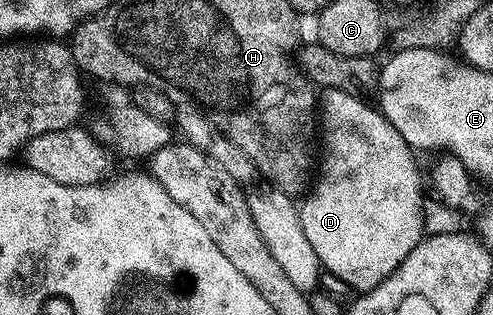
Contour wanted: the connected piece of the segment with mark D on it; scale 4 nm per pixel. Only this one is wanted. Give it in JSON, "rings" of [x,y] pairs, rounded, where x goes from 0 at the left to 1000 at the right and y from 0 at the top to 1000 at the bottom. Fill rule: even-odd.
{"rings":[[[659,283],[645,298],[643,308],[643,397],[651,413],[651,448],[655,435],[655,502],[643,511],[643,559],[637,565],[635,584],[629,590],[627,610],[613,629],[611,648],[604,654],[606,692],[611,695],[611,733],[619,733],[619,759],[627,759],[627,771],[635,781],[635,797],[643,797],[643,822],[649,844],[657,857],[663,854],[688,892],[698,892],[712,917],[722,917],[722,933],[734,937],[763,917],[813,832],[822,822],[822,810],[830,810],[830,797],[838,797],[838,784],[846,784],[846,771],[856,765],[862,743],[858,737],[858,644],[862,616],[858,616],[858,587],[862,600],[862,575],[850,565],[850,524],[842,514],[844,489],[832,460],[822,454],[822,441],[813,441],[813,429],[799,403],[789,394],[769,356],[759,330],[742,333],[730,311],[732,305],[718,295],[702,295],[692,286]]]}

